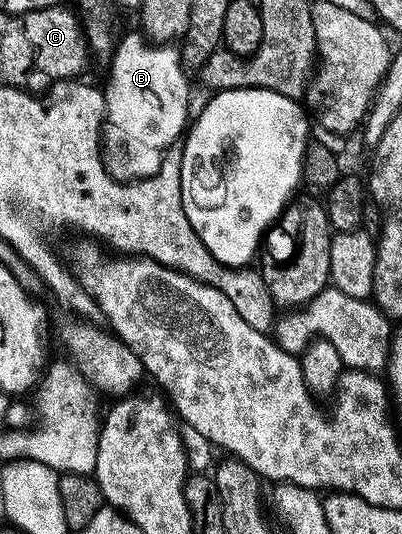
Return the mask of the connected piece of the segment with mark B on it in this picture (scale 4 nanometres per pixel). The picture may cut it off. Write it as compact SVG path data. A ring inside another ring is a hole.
M141 31L129 33L122 41L120 38L116 42L108 62L109 82L103 85L107 122L103 129L103 156L106 169L117 181L132 183L154 177L165 158L165 150L178 144L179 138L186 132L187 122L191 117L189 81L185 78L187 70L181 63L181 54L173 48L169 43L154 43Z

